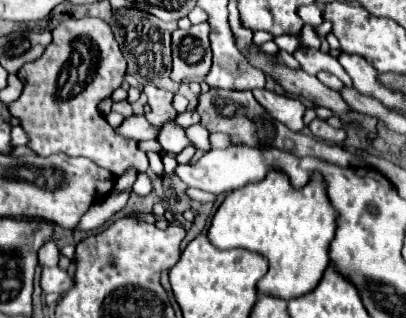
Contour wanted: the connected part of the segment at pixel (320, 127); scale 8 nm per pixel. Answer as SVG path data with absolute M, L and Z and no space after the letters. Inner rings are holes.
M316 118L316 120L312 120L310 124L308 124L308 128L310 128L310 132L312 132L312 136L316 136L318 140L326 140L326 142L342 142L344 138L346 138L346 134L344 134L344 130L338 130L338 128L332 128L332 126L328 126L324 120L320 120L320 118Z

